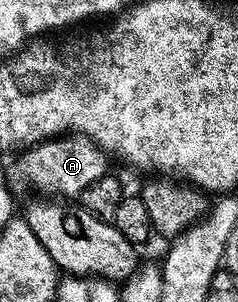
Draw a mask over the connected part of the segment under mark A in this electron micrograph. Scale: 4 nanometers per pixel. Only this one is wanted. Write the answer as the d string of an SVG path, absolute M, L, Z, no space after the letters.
M67 134L44 144L36 144L25 154L21 164L22 178L41 192L54 192L57 198L80 197L81 192L91 186L91 182L103 178L110 171L111 160L106 152L94 140L80 134Z

